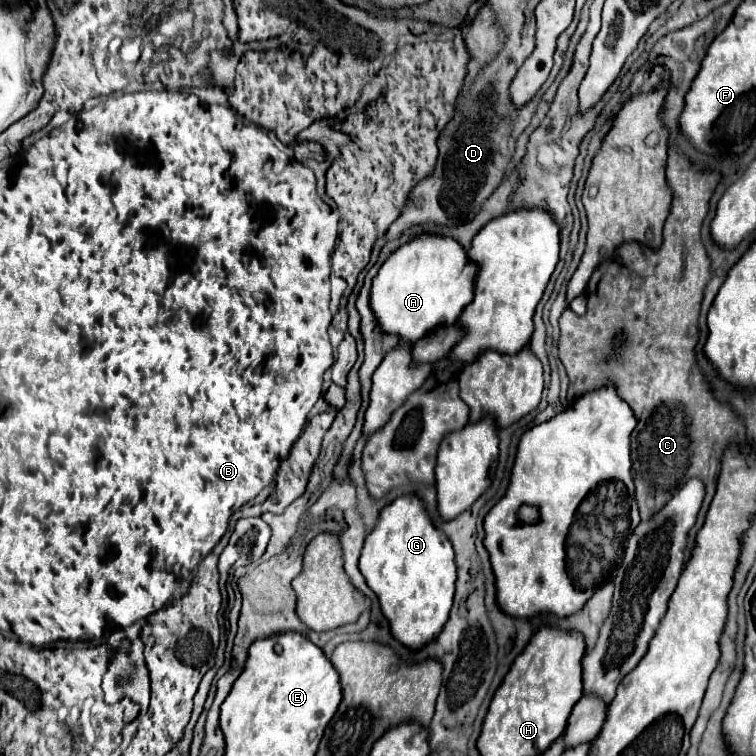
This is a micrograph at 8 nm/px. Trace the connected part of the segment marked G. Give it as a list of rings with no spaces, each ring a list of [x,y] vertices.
[[[400,497],[382,509],[376,527],[372,529],[372,533],[366,535],[360,555],[360,571],[366,579],[366,585],[376,593],[382,613],[390,623],[390,633],[400,645],[410,651],[418,651],[428,641],[434,641],[440,635],[454,603],[454,551],[448,537],[432,525],[424,511],[424,505],[416,497]]]

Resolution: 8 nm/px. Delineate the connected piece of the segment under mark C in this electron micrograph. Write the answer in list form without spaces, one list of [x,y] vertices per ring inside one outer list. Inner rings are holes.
[[[676,149],[668,151],[666,163],[666,181],[672,189],[672,209],[664,225],[664,243],[660,249],[652,251],[638,243],[624,243],[612,257],[606,259],[590,277],[586,287],[588,311],[576,315],[572,309],[566,309],[560,317],[560,341],[558,357],[566,367],[570,387],[568,403],[574,403],[578,397],[590,391],[598,391],[606,385],[614,385],[618,395],[630,405],[636,415],[636,429],[630,437],[632,449],[632,479],[636,485],[636,503],[640,507],[642,521],[650,521],[676,493],[684,487],[684,479],[696,477],[704,483],[706,495],[702,501],[702,511],[698,521],[690,531],[690,541],[684,551],[684,563],[692,557],[696,545],[696,533],[702,529],[708,507],[714,499],[718,475],[722,469],[724,451],[730,445],[746,445],[746,429],[742,419],[730,409],[730,405],[720,405],[712,391],[708,389],[702,377],[702,395],[700,395],[700,369],[694,359],[694,347],[698,341],[698,315],[704,285],[710,279],[710,259],[700,239],[700,227],[708,213],[708,201],[720,181],[720,173],[702,173],[690,167],[688,157],[680,155]]]

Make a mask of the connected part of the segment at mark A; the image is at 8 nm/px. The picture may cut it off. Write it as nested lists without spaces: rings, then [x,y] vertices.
[[[422,235],[394,251],[380,267],[370,289],[370,309],[382,333],[416,343],[438,327],[454,325],[474,297],[476,265],[448,237]]]

